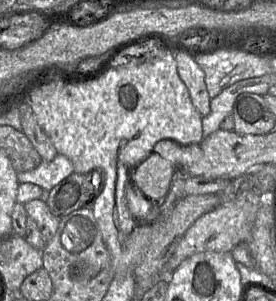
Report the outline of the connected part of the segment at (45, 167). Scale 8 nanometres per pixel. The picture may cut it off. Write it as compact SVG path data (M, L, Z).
M57 154L50 162L42 161L35 169L17 172L19 183L31 183L50 191L74 172L72 162L64 155Z

